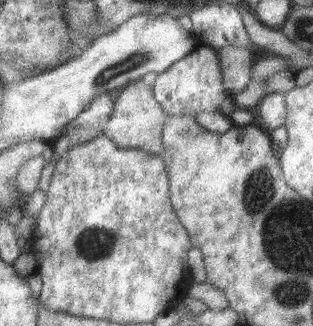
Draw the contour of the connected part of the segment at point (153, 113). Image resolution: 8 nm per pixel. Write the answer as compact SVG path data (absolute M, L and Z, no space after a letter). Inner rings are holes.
M140 79L129 83L119 96L115 112L103 130L116 140L121 148L137 148L157 155L164 152L164 128L167 126L168 118L165 118L163 106L156 96L153 96L153 92L153 85Z

